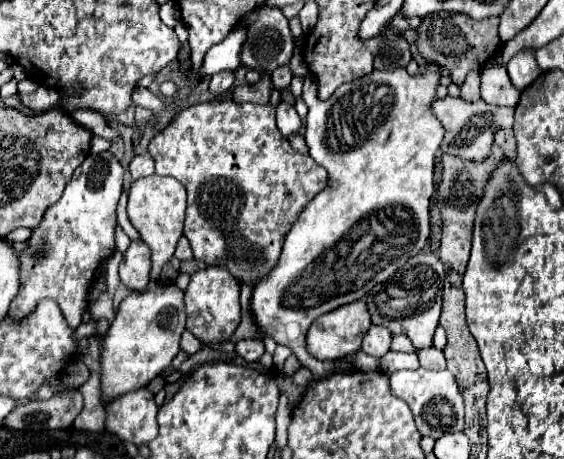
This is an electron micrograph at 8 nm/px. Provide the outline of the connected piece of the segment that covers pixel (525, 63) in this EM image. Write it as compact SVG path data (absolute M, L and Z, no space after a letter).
M525 50L509 60L507 72L513 86L523 92L541 74L541 68L535 64L535 54L531 50Z

